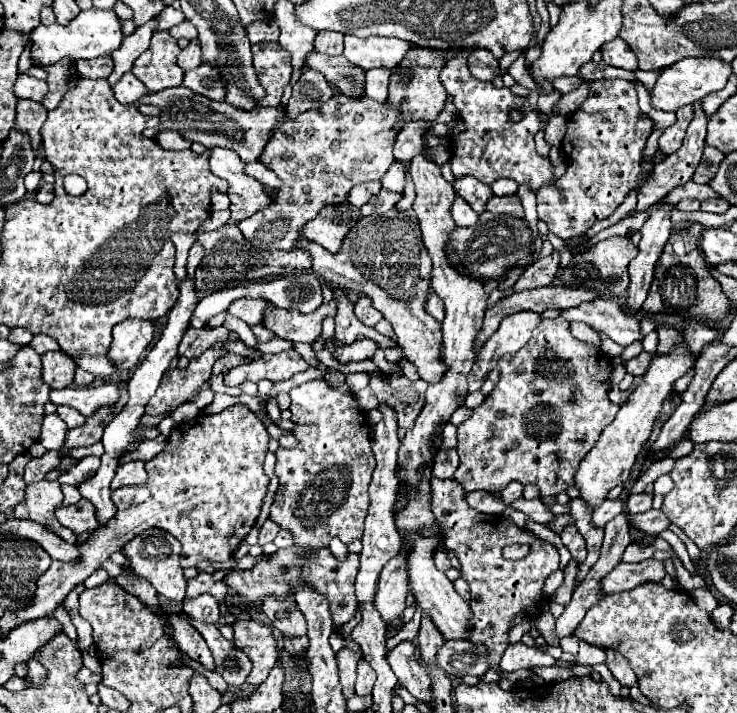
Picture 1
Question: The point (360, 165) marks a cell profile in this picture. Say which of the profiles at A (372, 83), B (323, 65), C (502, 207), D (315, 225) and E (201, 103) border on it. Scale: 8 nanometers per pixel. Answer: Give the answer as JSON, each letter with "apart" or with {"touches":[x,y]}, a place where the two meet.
{"A":{"touches":[374,99]},"B":{"touches":[344,94]},"C":"apart","D":{"touches":[317,214]},"E":{"touches":[263,148]}}

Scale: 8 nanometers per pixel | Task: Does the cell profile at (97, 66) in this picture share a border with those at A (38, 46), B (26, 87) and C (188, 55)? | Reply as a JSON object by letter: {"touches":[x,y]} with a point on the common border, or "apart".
{"A":{"touches":[94,57]},"B":"apart","C":"apart"}

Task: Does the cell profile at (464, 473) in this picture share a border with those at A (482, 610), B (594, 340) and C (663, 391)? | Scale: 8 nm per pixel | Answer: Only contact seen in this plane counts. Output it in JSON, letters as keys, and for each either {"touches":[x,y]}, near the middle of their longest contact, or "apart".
{"A":{"touches":[459,483]},"B":{"touches":[582,340]},"C":{"touches":[594,445]}}

